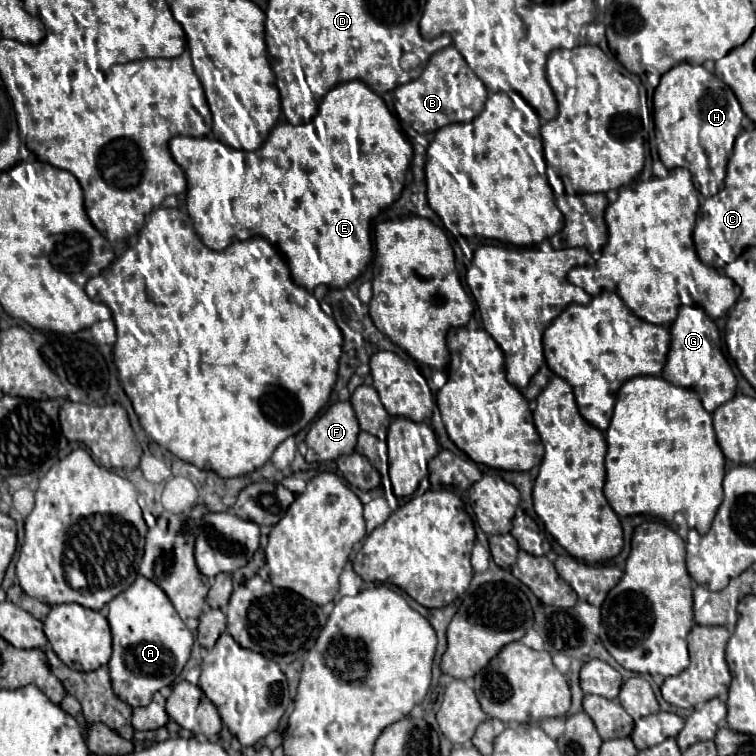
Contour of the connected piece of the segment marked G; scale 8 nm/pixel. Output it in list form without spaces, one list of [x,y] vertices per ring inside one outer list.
[[[683,306],[679,310],[677,320],[671,324],[671,350],[667,355],[667,364],[663,368],[663,378],[675,386],[683,386],[683,388],[691,388],[695,390],[701,400],[703,400],[703,408],[713,412],[717,406],[725,404],[727,400],[731,400],[735,396],[735,388],[737,388],[737,380],[735,374],[727,362],[727,358],[723,356],[721,350],[721,335],[715,322],[703,312],[703,308],[699,306]]]

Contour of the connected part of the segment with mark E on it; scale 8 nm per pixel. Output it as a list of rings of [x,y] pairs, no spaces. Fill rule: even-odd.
[[[359,80],[341,82],[327,92],[312,122],[297,126],[276,125],[255,152],[235,150],[219,140],[189,136],[175,136],[169,148],[175,162],[185,170],[189,184],[187,210],[203,244],[211,250],[225,250],[227,244],[235,240],[263,236],[283,254],[293,282],[309,292],[319,284],[345,288],[363,274],[373,256],[369,228],[381,210],[399,200],[405,186],[405,172],[413,160],[413,146],[401,132],[399,120],[389,112],[385,102]]]

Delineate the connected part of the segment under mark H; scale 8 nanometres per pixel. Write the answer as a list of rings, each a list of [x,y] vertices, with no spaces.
[[[687,62],[677,64],[675,68],[671,68],[669,72],[665,72],[661,76],[661,82],[655,88],[651,116],[654,122],[648,131],[650,156],[653,161],[656,161],[656,155],[661,156],[660,161],[669,170],[679,168],[679,166],[687,168],[695,180],[695,186],[699,188],[699,192],[703,196],[713,196],[723,186],[727,162],[729,162],[729,156],[733,152],[733,142],[741,132],[743,116],[745,114],[743,114],[735,94],[715,74],[707,72],[703,66],[695,66],[695,64],[687,64]]]

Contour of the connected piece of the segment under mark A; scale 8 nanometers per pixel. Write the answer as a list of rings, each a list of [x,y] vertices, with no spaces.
[[[143,576],[109,602],[107,620],[113,632],[113,656],[109,660],[113,692],[133,708],[147,706],[159,688],[171,686],[181,674],[189,660],[193,634],[175,612],[167,594]]]

